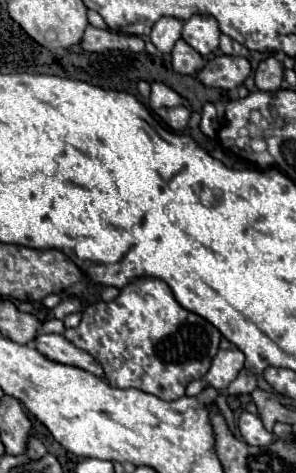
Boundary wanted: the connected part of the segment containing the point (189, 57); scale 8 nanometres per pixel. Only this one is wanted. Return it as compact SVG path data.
M178 39L178 43L174 45L174 51L172 51L174 71L184 73L184 75L194 75L202 67L202 63L204 63L202 55L198 55L198 51L194 51L184 39Z

